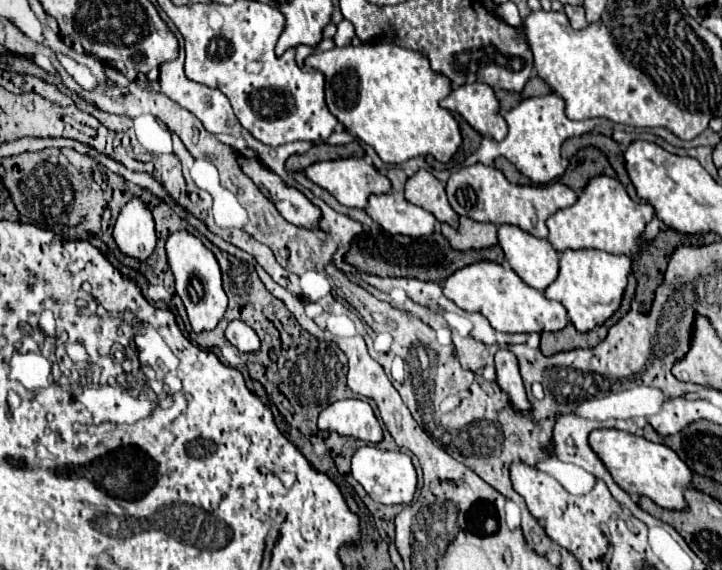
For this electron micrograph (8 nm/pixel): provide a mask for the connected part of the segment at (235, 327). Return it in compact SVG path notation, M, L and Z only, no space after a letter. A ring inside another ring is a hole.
M230 321L228 327L226 327L226 339L238 349L238 351L244 351L244 353L252 353L252 351L258 351L260 347L260 339L256 335L256 331L246 325L244 321Z

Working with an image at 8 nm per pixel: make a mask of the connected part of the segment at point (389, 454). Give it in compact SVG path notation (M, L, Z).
M364 445L352 457L352 475L366 489L366 493L378 503L408 505L414 499L418 477L416 477L416 469L412 465L412 459L402 451L382 451L378 447Z

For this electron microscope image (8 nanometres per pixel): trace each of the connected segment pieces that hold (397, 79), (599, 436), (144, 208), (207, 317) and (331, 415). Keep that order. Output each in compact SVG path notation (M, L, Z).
M368 43L360 47L348 45L348 47L334 47L330 51L312 53L304 63L306 67L324 73L326 105L330 113L352 135L374 147L384 163L404 163L418 155L432 155L434 159L448 163L462 145L462 133L458 121L452 117L448 109L442 109L438 103L452 91L452 83L442 73L432 71L428 57L424 57L420 51L392 43Z
M596 429L590 433L590 447L604 461L614 481L630 495L644 495L670 511L684 511L688 503L684 491L692 483L692 471L688 465L666 445L652 443L644 437L618 431L618 429Z
M134 197L130 199L114 225L114 239L120 251L128 257L136 257L140 261L148 259L156 247L156 233L154 233L154 219L148 205Z
M176 231L166 237L166 257L168 265L172 269L172 275L176 279L176 293L186 305L190 325L196 333L200 331L210 331L218 325L222 315L226 313L228 307L228 297L222 289L222 271L220 265L210 249L204 247L204 243L194 237L188 231Z
M342 399L326 407L318 417L320 429L332 429L368 443L382 441L382 427L372 407L362 399Z

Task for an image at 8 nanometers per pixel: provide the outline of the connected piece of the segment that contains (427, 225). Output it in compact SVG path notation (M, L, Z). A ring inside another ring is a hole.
M392 193L372 195L366 213L390 235L424 237L434 233L436 217L408 201L396 201Z

